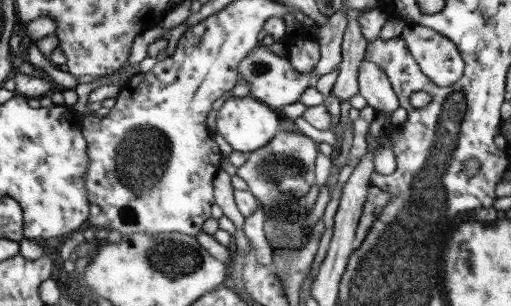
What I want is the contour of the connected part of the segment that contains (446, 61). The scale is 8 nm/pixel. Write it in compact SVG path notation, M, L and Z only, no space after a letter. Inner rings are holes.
M412 24L404 26L400 37L405 42L406 49L412 59L418 63L420 72L436 86L450 86L462 76L463 61L455 48L455 44L439 32L428 27Z

